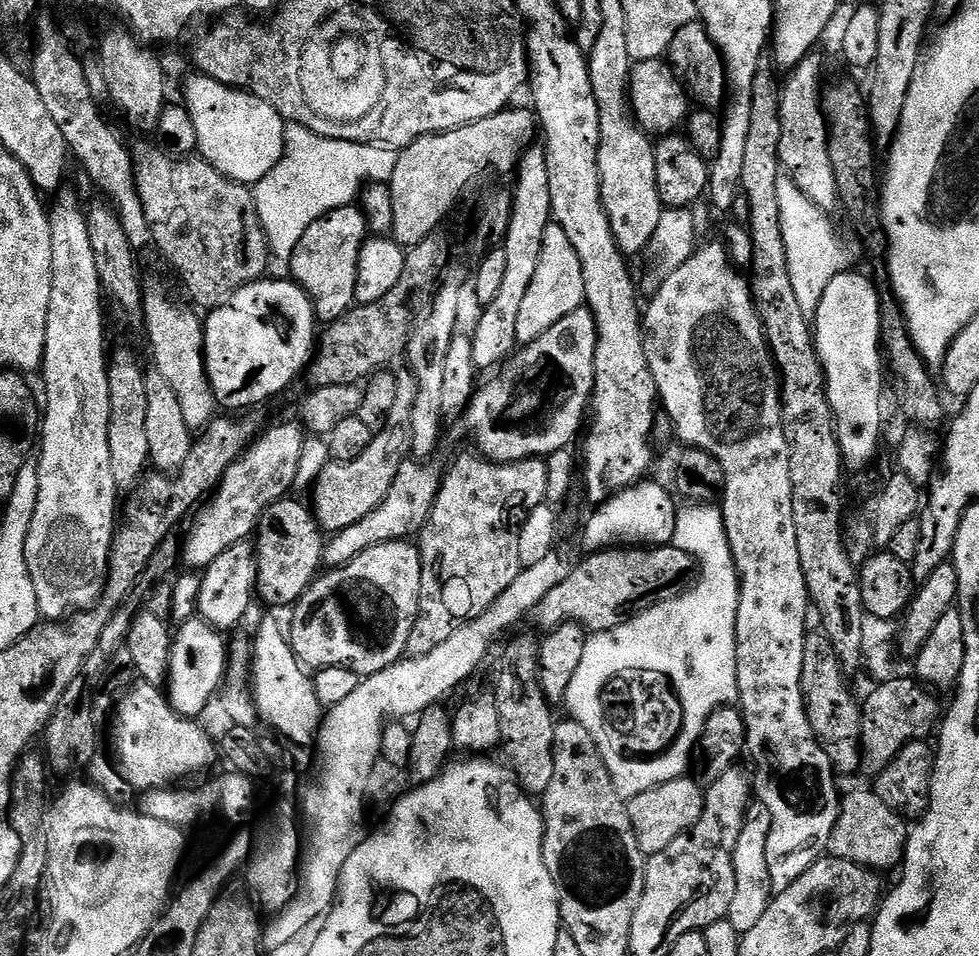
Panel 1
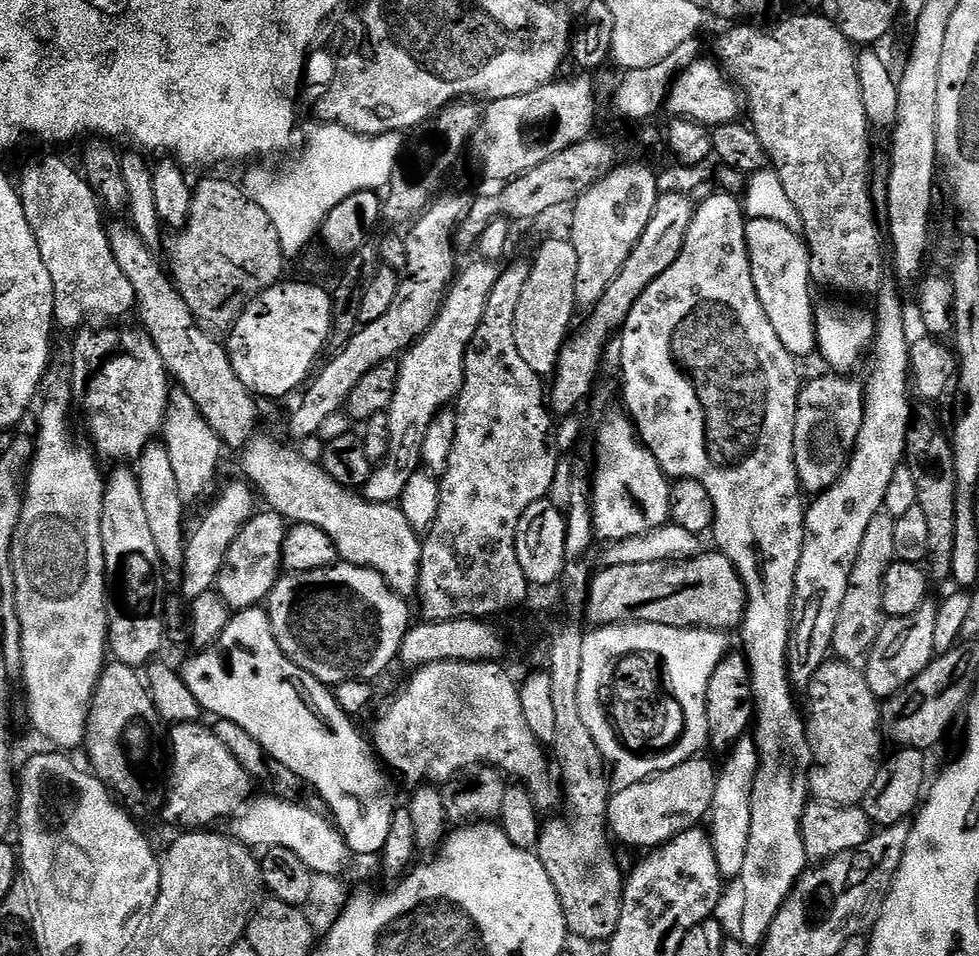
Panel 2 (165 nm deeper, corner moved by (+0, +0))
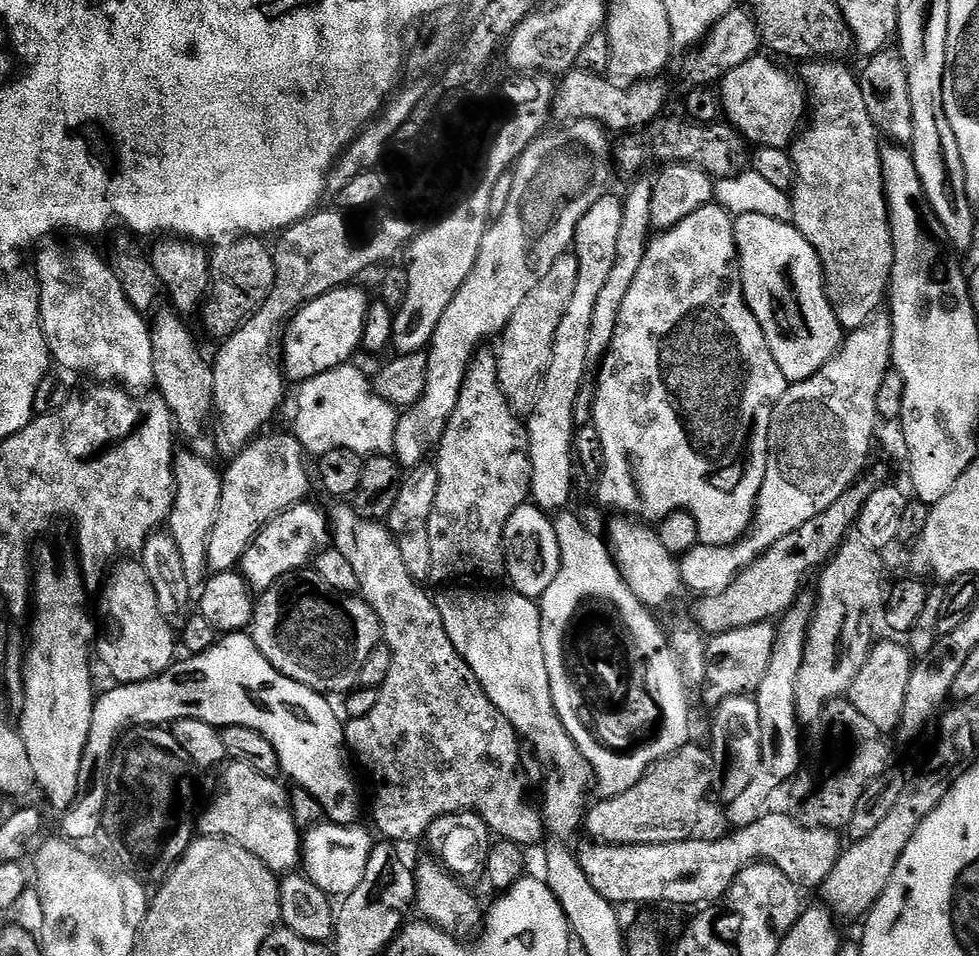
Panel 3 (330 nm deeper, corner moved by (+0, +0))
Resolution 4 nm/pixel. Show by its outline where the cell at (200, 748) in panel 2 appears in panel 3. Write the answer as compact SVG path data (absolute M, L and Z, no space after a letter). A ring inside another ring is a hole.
M235 762L220 776L220 785L208 804L208 809L198 816L200 836L219 836L254 854L271 872L291 873L302 860L302 832L292 814L289 793L279 779L258 774L250 766Z

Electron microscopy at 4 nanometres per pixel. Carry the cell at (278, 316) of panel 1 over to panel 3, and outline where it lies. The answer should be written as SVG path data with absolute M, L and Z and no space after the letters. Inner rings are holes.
M357 286L336 288L312 300L287 321L282 336L282 363L289 381L303 382L340 365L347 365L364 339L370 297Z

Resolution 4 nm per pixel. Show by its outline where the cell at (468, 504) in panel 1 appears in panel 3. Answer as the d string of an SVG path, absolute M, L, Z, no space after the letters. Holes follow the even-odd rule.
M488 346L481 347L476 355L472 357L472 363L466 370L466 378L462 382L462 390L458 394L458 406L454 406L454 414L448 420L446 430L442 434L438 447L434 452L434 463L438 470L438 498L434 498L434 510L430 514L426 531L430 538L430 574L428 580L444 586L449 582L464 582L467 576L477 576L480 580L496 580L505 575L504 570L504 531L506 522L514 510L518 510L523 504L529 503L532 487L530 486L530 458L528 457L528 434L521 417L512 411L508 405L508 399L502 394L500 383L498 382L498 362L496 361L495 351Z

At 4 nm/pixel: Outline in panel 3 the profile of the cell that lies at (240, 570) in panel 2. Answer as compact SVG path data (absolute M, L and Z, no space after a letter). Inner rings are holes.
M312 502L291 504L282 514L278 514L262 530L258 530L256 537L246 546L246 554L242 554L238 571L253 593L259 594L270 590L285 576L299 573L313 563L314 557L321 548L330 544L330 516L327 511L315 508Z

